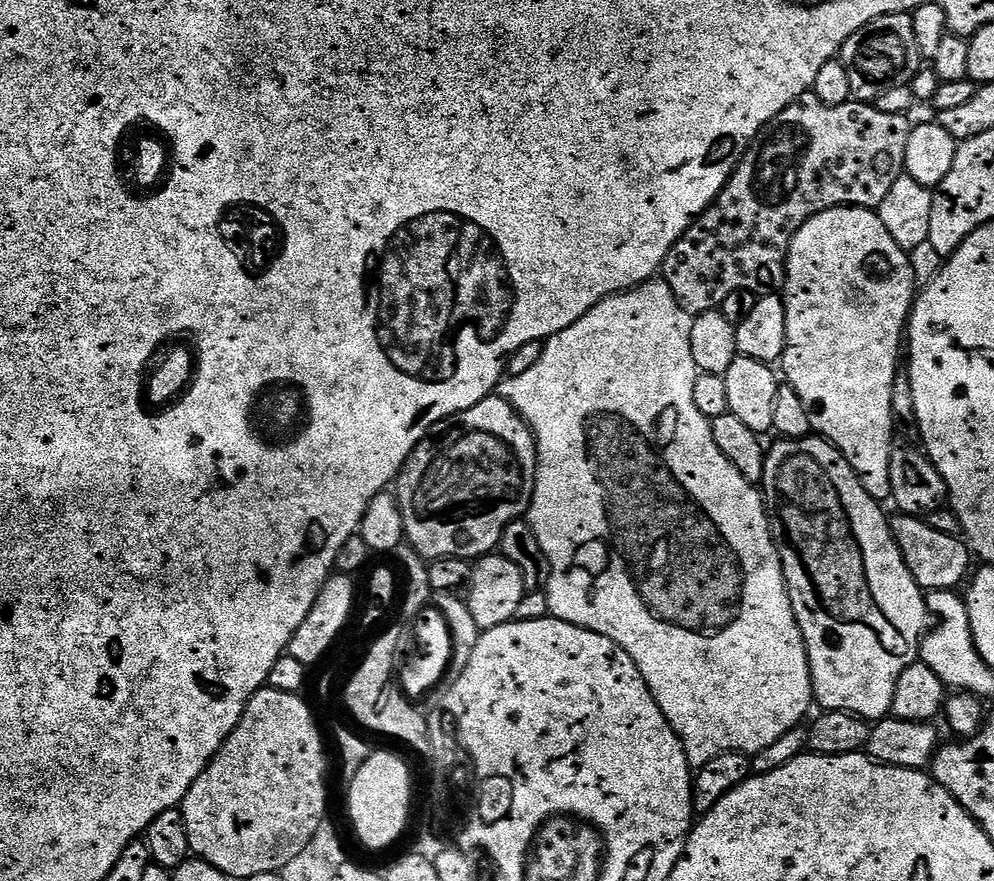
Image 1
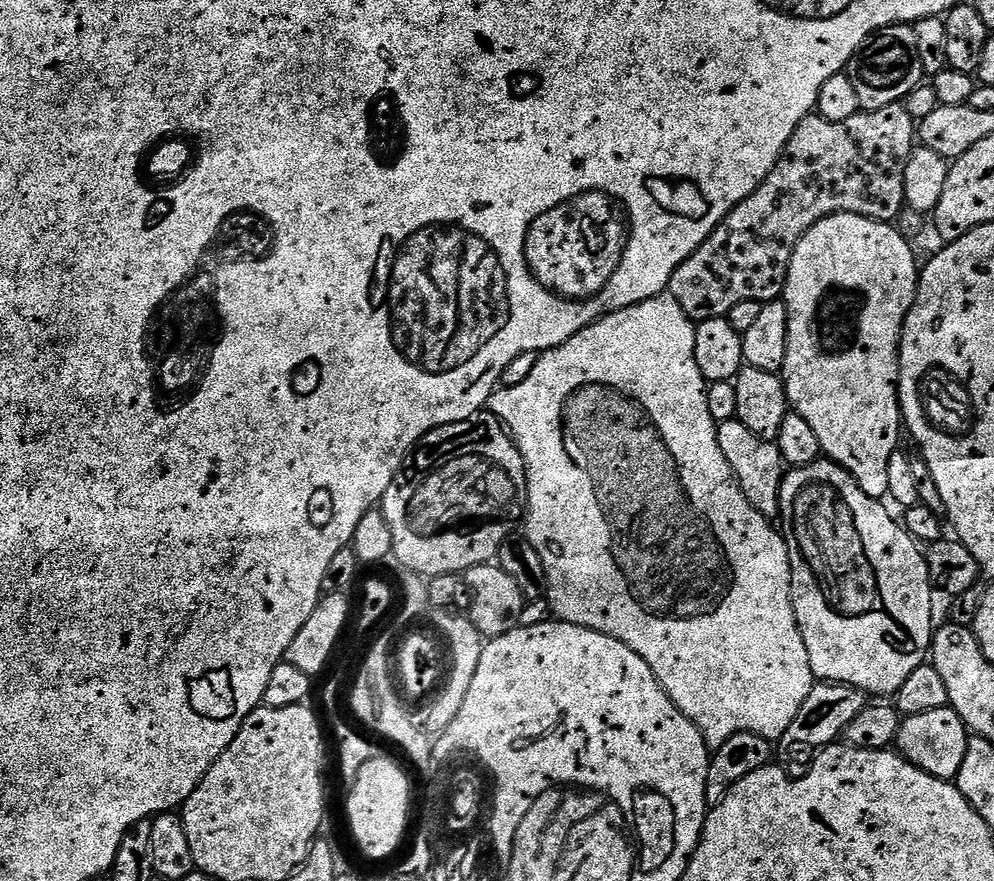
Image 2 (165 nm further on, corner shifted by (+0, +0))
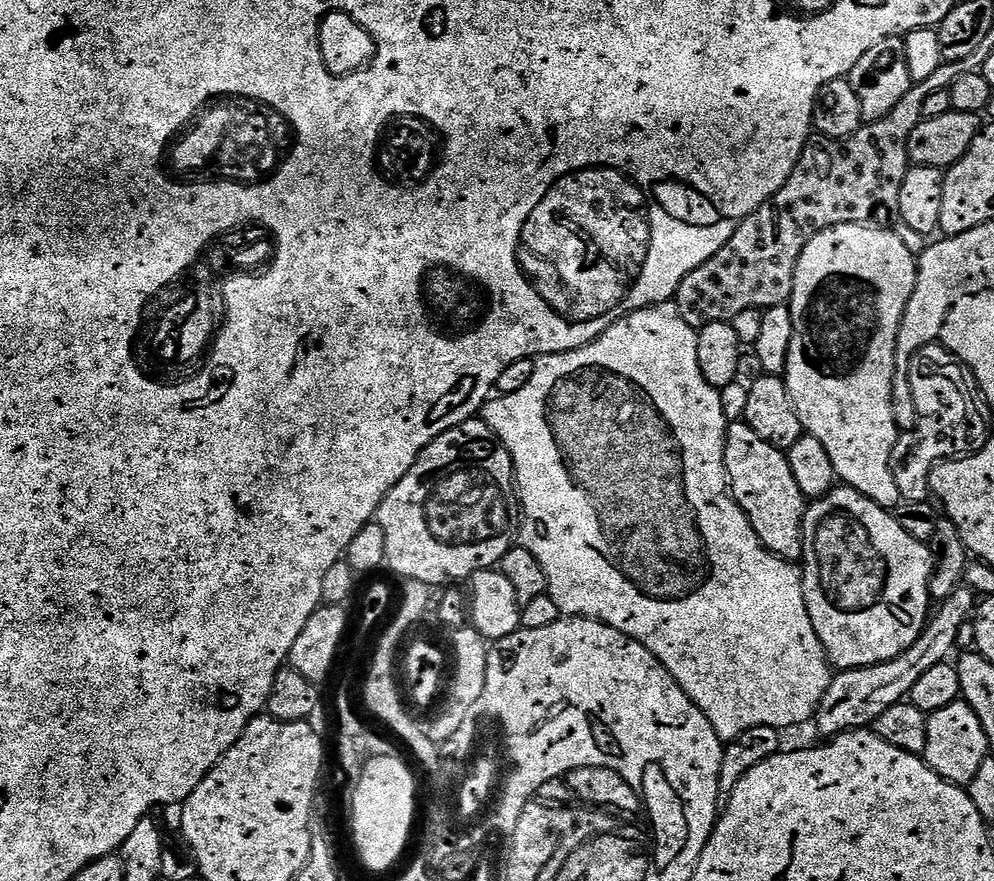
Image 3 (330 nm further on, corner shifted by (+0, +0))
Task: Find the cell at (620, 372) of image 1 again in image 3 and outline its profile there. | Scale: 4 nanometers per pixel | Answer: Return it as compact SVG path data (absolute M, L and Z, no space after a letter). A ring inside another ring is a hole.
M672 306L643 308L635 314L624 314L621 317L621 320L613 322L597 340L590 342L586 348L579 348L573 352L565 352L558 356L539 357L532 380L526 382L526 386L522 390L518 390L515 396L497 395L495 399L485 404L482 409L482 419L492 427L494 434L500 437L503 444L508 446L508 453L514 461L516 491L522 494L523 547L532 549L534 558L538 558L538 562L542 565L542 570L546 570L546 578L548 579L547 595L554 598L554 602L561 614L568 618L597 620L614 630L618 630L622 634L626 634L634 642L646 646L646 650L650 650L650 654L654 654L654 658L658 658L658 662L662 662L662 666L666 666L668 673L675 678L678 686L682 686L682 690L691 698L694 706L698 706L702 710L702 714L706 714L706 718L710 718L710 726L714 726L714 730L720 740L727 742L738 738L738 734L746 734L746 730L754 730L754 726L770 726L771 728L787 730L787 728L794 727L795 724L804 724L807 720L809 723L815 717L818 706L828 689L828 683L832 681L834 672L829 665L828 656L824 652L824 647L818 638L818 634L814 634L814 622L810 622L810 610L806 610L804 578L801 569L793 561L784 560L781 556L775 556L760 541L758 534L754 534L754 526L750 526L746 514L736 505L736 501L733 500L732 494L728 490L728 475L724 465L724 443L726 442L730 421L722 414L722 398L719 396L717 389L710 388L706 381L700 378L698 342L694 339L694 329L689 324L684 323L684 319L679 316L675 307Z

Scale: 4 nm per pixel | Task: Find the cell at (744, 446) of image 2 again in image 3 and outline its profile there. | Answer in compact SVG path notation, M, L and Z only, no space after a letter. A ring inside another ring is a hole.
M743 422L729 423L724 443L724 465L728 490L736 505L744 511L754 534L775 556L799 561L804 554L804 509L806 498L794 482L787 455L781 449L762 442Z

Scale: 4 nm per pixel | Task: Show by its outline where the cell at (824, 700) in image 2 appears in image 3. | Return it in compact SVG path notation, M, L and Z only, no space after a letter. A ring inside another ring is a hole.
M967 586L954 590L947 599L941 601L928 623L924 625L924 633L914 642L914 646L907 648L898 658L888 660L884 664L875 664L865 668L845 668L837 671L828 683L826 694L818 706L814 717L814 725L824 738L841 736L857 728L868 728L875 725L878 718L890 706L907 701L914 690L914 682L926 674L926 670L945 663L948 656L956 648L958 629L973 619L978 607L977 593Z

